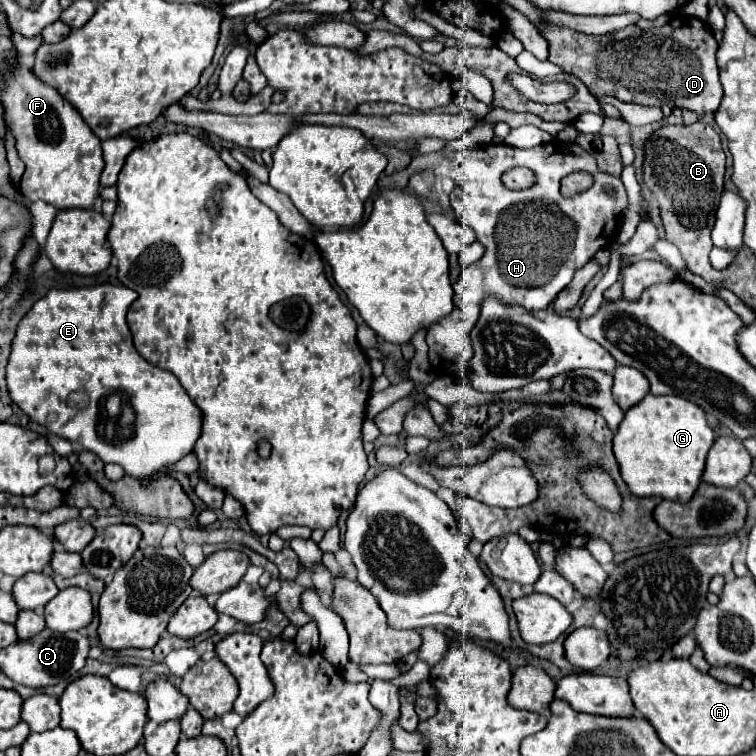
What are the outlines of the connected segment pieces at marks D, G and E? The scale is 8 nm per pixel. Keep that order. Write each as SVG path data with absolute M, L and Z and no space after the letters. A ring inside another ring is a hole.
M676 15L670 23L658 29L642 31L632 25L602 37L576 33L568 27L550 27L546 23L540 35L548 41L548 61L562 67L566 73L580 77L598 99L614 95L622 101L656 107L686 107L696 113L714 113L720 105L722 87L716 67L718 43L708 25L700 19Z
M648 393L640 403L636 403L634 407L630 407L624 413L624 419L614 435L614 455L620 465L622 479L626 481L626 485L630 487L630 491L636 497L654 495L654 497L686 503L686 501L690 501L690 497L694 495L694 491L700 485L704 461L706 461L710 447L714 445L714 439L716 437L708 425L706 413L698 405L694 405L682 397L676 397L676 395L656 397L656 395Z
M97 284L89 287L68 287L64 289L53 288L38 299L30 311L22 317L22 321L18 323L16 329L16 337L12 341L12 351L8 357L8 365L6 365L6 385L8 385L8 393L10 399L36 423L40 423L42 427L46 427L52 435L64 437L72 443L80 443L86 451L96 453L104 463L118 463L124 467L124 471L134 477L134 479L146 479L156 475L158 471L162 471L168 465L178 463L184 455L188 455L194 447L194 441L200 433L200 419L202 413L198 411L198 407L190 401L190 397L186 395L186 391L182 389L182 385L176 381L176 377L160 367L150 365L146 359L140 357L140 353L134 349L132 345L132 333L126 325L126 311L130 307L130 303L138 297L138 293L134 293L128 287L122 285Z

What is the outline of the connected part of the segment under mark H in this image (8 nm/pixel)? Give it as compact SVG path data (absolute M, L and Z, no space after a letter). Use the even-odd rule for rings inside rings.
M552 141L532 149L490 143L470 151L448 151L442 163L436 165L436 171L446 173L454 181L450 205L458 219L470 227L476 239L486 247L484 257L466 267L453 284L454 311L440 323L430 325L426 333L432 365L436 369L440 367L440 375L450 375L470 365L470 331L478 321L482 297L490 293L530 311L546 309L572 281L574 273L584 267L598 249L614 241L614 223L626 209L628 197L620 177L602 173L588 151L564 141ZM512 167L530 169L536 183L524 191L508 189L502 183L502 175ZM574 171L594 175L594 185L566 199L560 195L560 181Z

